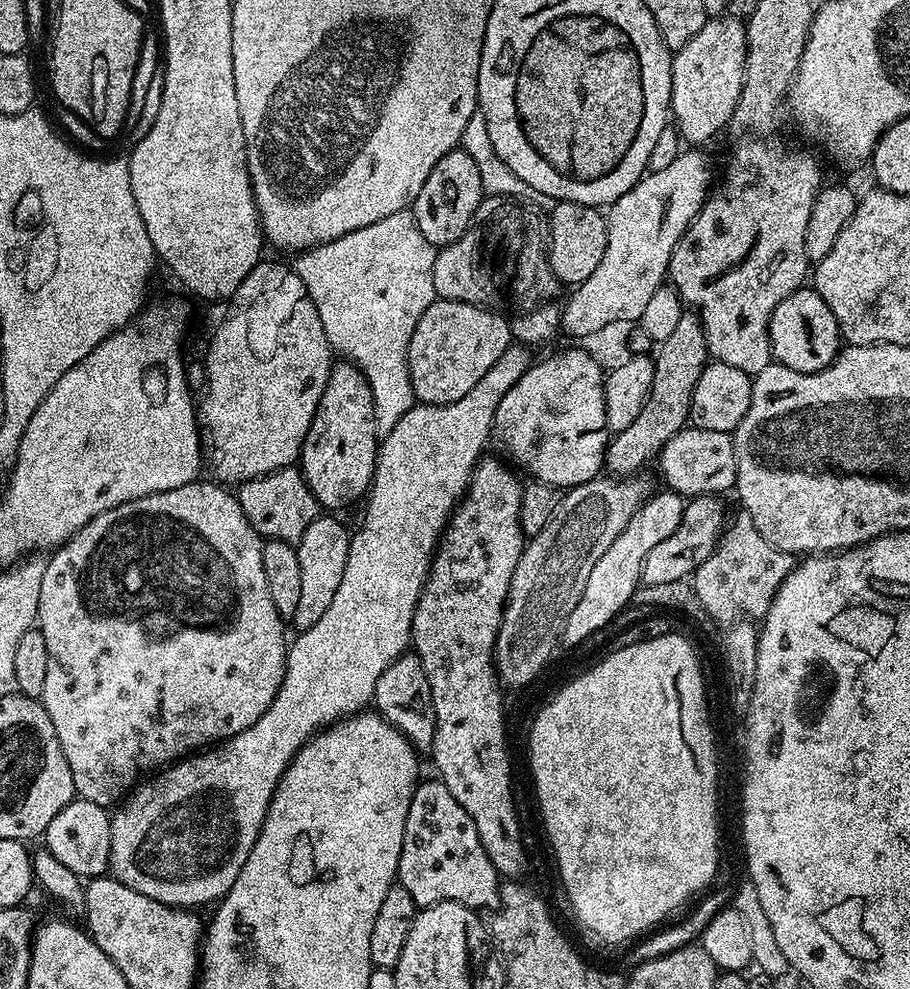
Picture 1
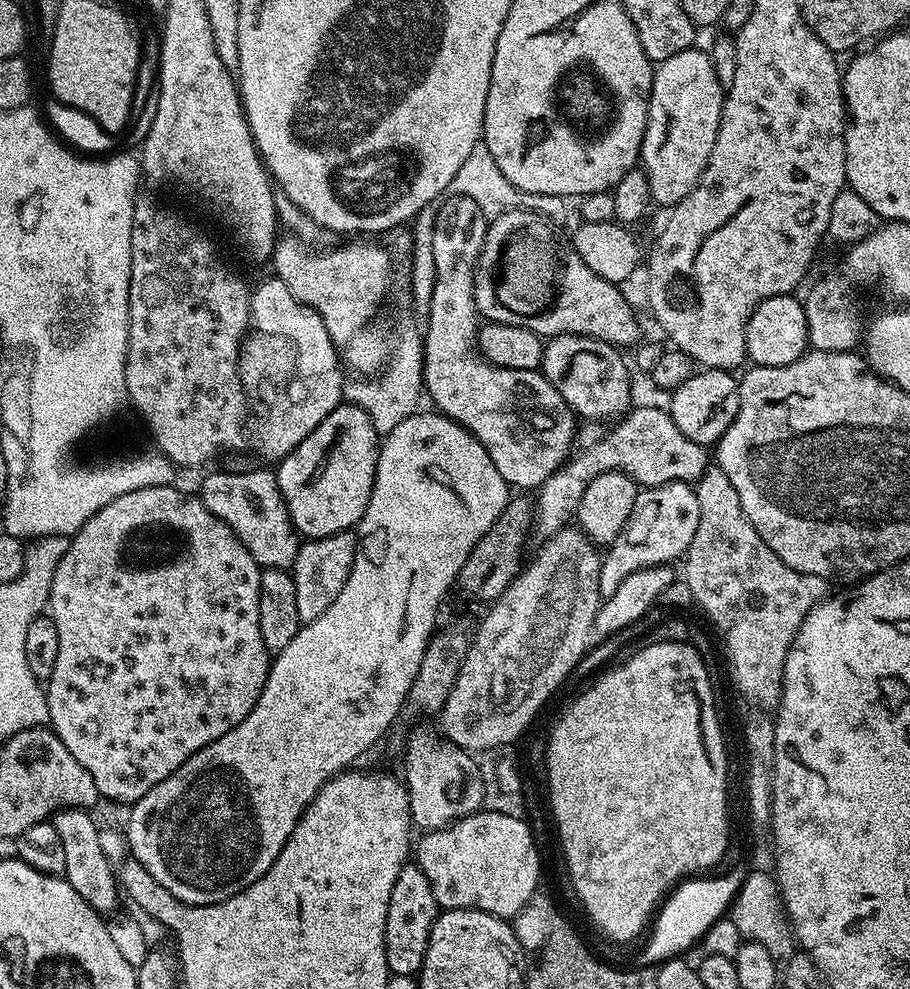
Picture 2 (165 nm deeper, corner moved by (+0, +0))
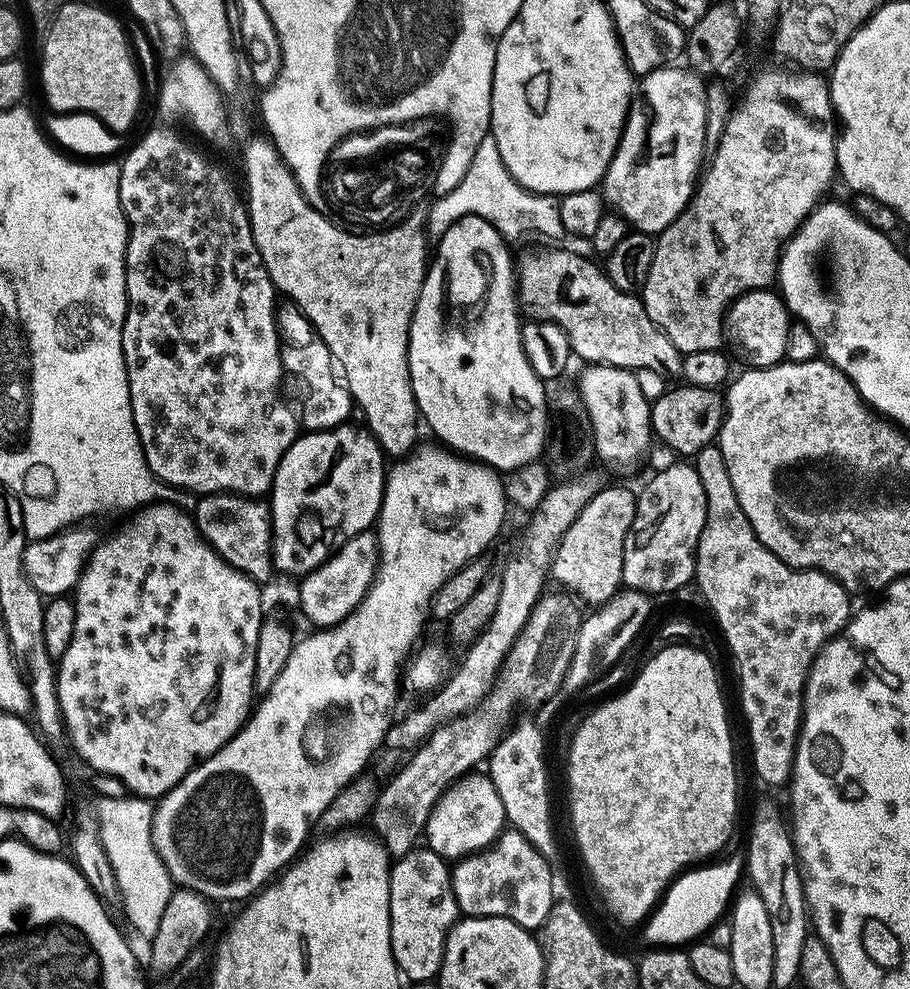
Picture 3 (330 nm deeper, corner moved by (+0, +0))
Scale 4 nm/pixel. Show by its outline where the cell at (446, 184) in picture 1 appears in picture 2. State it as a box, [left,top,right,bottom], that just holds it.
[422,194,578,490]

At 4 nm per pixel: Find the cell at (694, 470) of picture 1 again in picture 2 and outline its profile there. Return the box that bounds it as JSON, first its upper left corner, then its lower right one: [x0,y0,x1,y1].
[534,407,709,538]

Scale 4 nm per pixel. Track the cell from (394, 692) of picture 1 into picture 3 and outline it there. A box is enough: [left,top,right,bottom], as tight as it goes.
[424,774,506,862]

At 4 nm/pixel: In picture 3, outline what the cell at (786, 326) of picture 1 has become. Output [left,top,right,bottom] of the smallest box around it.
[724,291,790,368]

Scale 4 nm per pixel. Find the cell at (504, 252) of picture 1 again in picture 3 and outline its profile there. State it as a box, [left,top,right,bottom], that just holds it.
[518,246,684,377]

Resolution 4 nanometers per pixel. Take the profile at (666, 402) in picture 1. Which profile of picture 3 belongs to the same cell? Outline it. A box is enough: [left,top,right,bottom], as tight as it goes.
[550,487,637,606]

